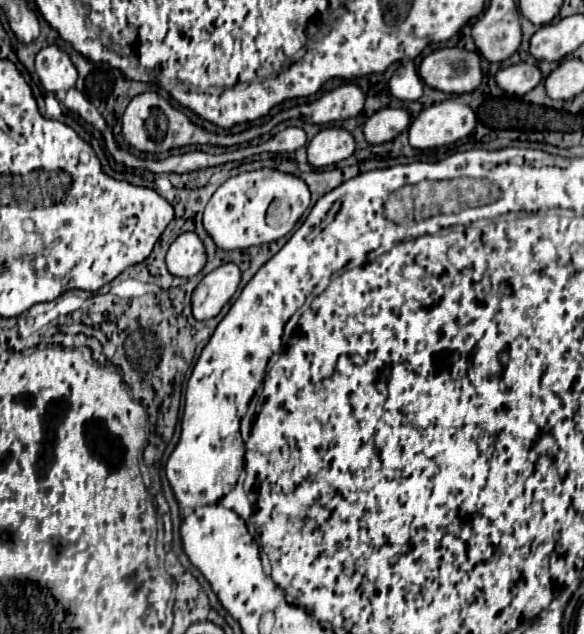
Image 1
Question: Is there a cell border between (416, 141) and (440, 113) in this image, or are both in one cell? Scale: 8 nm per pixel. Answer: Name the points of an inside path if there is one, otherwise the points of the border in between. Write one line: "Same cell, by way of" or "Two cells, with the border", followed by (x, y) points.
Same cell, by way of (439, 119)

